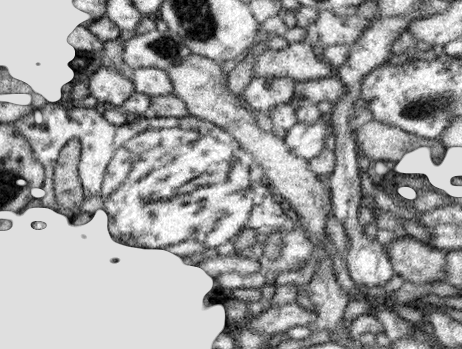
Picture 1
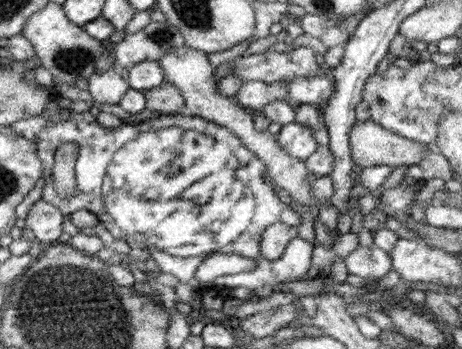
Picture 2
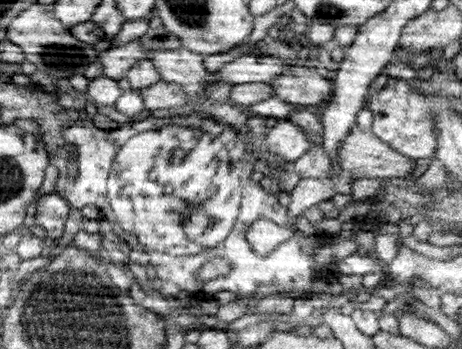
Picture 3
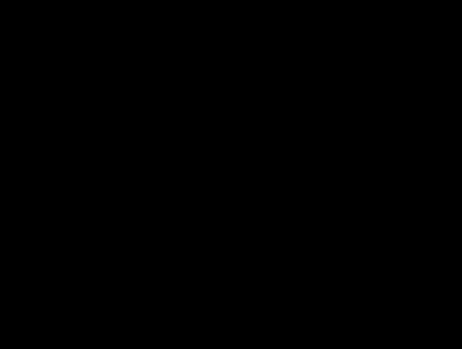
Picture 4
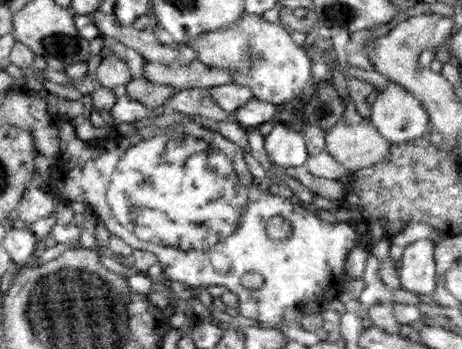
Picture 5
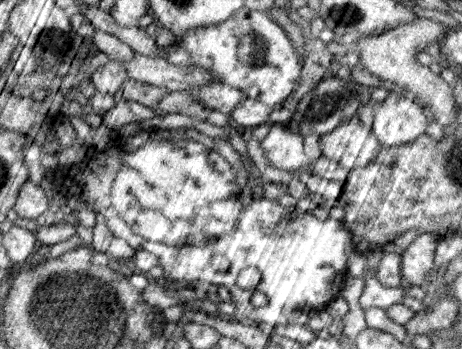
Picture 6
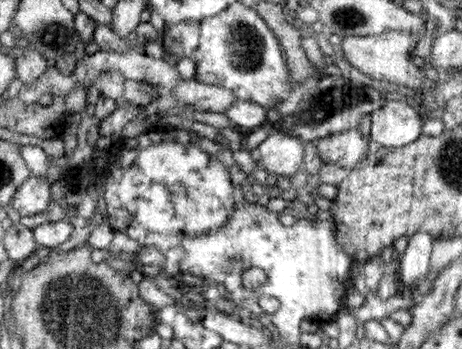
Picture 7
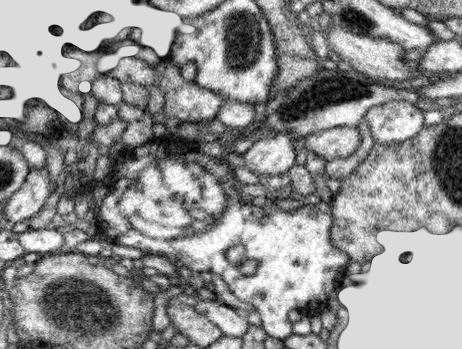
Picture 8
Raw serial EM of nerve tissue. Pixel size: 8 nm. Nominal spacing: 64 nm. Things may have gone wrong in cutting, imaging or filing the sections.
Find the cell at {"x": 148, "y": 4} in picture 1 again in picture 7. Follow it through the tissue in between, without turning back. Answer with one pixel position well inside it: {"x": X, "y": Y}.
{"x": 126, "y": 15}

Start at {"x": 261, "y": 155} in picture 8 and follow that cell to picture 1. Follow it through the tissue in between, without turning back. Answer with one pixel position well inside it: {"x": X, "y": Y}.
{"x": 307, "y": 141}

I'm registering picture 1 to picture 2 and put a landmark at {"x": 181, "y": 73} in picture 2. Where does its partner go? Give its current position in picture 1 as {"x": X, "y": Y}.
{"x": 182, "y": 79}

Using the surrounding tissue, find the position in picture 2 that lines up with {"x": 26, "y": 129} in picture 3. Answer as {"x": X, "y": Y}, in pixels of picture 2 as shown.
{"x": 22, "y": 131}

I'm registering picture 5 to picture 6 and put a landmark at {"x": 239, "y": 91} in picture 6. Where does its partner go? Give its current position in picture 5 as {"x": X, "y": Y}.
{"x": 239, "y": 91}

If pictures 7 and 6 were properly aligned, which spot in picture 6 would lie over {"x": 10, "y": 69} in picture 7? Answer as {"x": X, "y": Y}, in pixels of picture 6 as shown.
{"x": 2, "y": 68}

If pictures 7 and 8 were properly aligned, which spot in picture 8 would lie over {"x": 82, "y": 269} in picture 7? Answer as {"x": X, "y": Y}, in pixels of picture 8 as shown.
{"x": 77, "y": 270}

